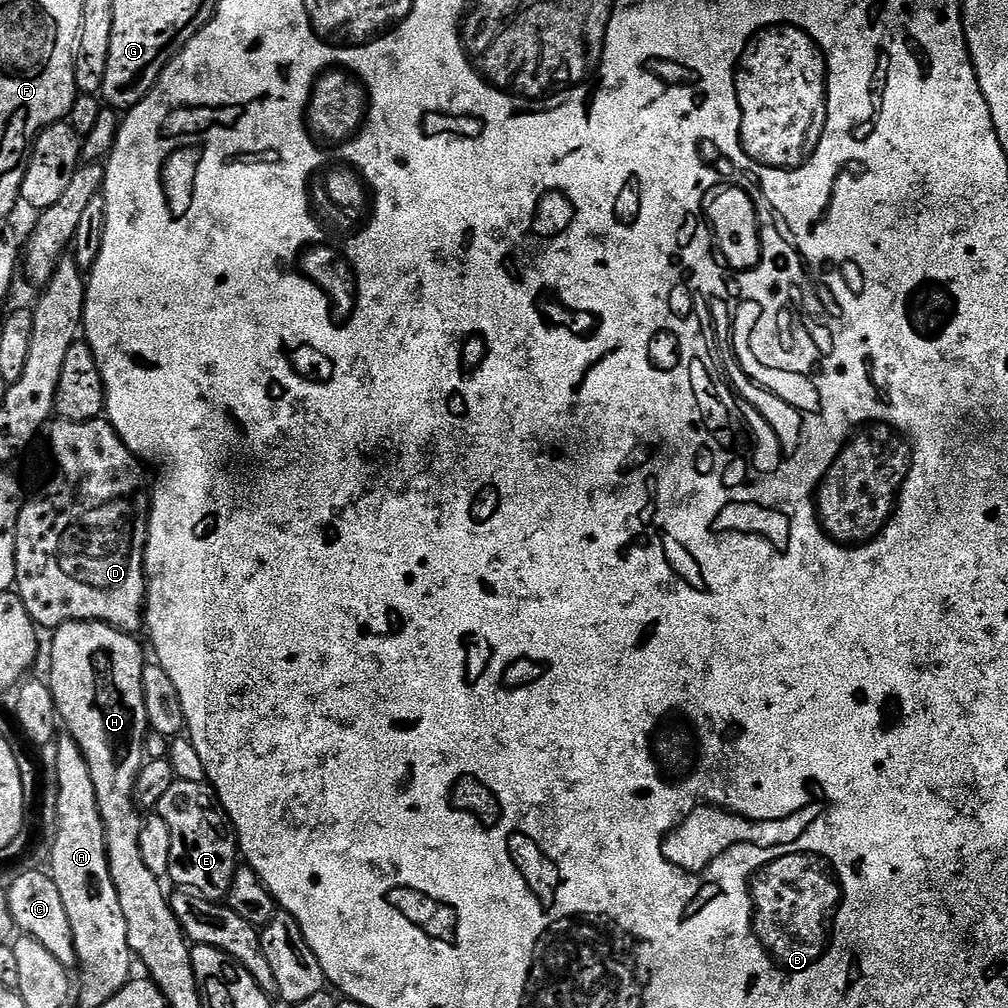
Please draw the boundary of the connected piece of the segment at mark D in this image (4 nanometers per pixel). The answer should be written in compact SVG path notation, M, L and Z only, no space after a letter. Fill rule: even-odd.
M59 418L53 419L47 425L46 436L48 432L48 465L44 468L44 477L40 480L40 485L36 488L36 493L29 495L24 501L24 505L20 508L20 517L18 518L18 526L16 527L16 582L14 585L15 591L18 593L20 601L26 606L26 610L30 614L30 618L41 629L55 630L60 628L63 624L69 624L75 620L96 620L99 624L108 624L112 628L116 628L120 632L127 632L129 634L136 634L144 628L144 605L148 598L148 578L144 575L144 547L146 546L146 538L148 537L148 510L150 507L150 496L146 491L144 493L144 472L141 461L128 449L122 442L122 438L117 434L112 425L108 423L107 419L101 418L98 420L91 420L90 422L70 422L69 420L61 420Z

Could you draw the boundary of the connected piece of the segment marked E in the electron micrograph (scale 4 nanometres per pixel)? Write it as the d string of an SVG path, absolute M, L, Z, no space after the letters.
M175 780L162 794L158 805L158 814L170 826L170 866L167 879L173 880L176 886L191 890L207 900L223 901L230 890L230 882L234 882L234 874L238 867L238 841L235 831L230 827L228 815L216 796L216 791L207 782L186 782Z

